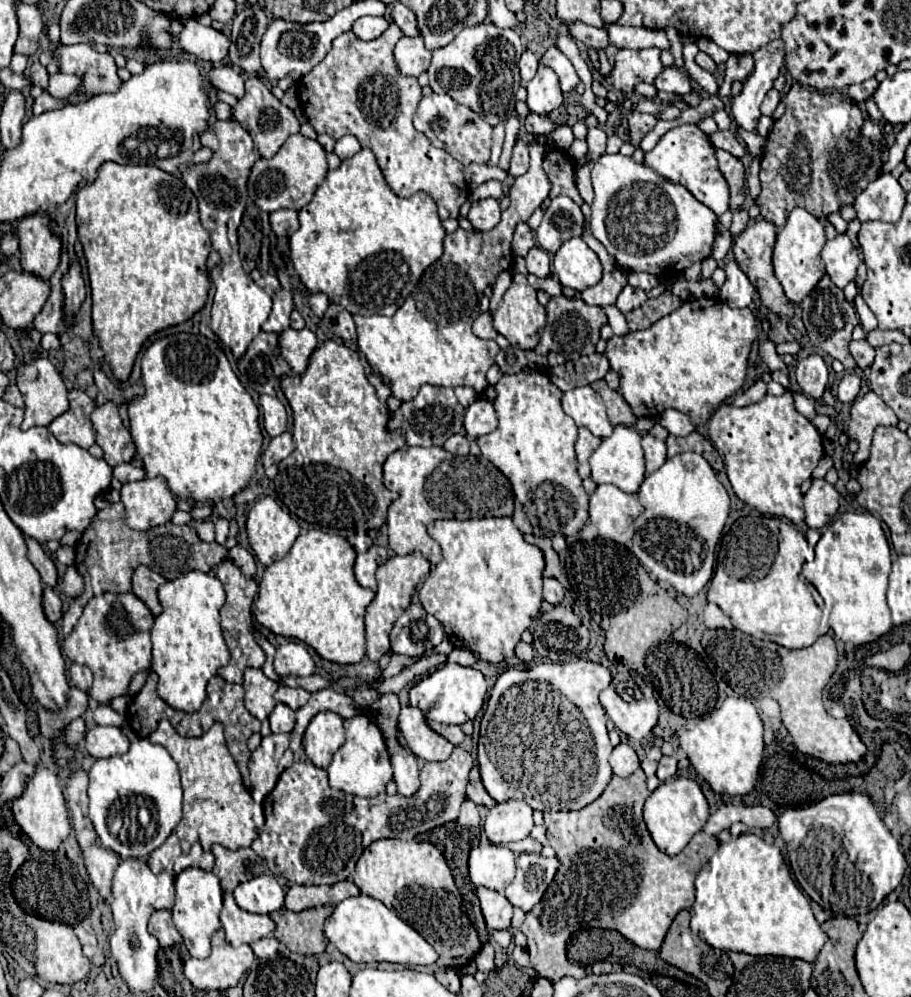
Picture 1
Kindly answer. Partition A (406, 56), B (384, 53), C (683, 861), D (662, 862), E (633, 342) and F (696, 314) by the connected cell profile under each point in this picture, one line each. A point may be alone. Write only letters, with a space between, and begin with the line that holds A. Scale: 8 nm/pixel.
A
B
C D
E F

